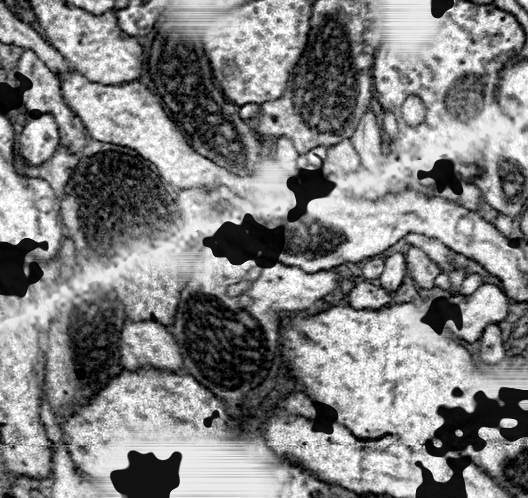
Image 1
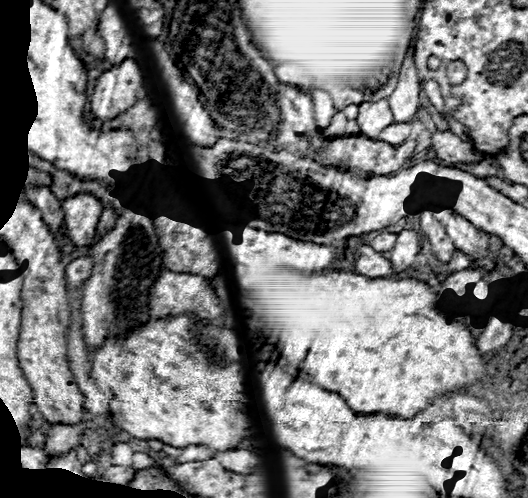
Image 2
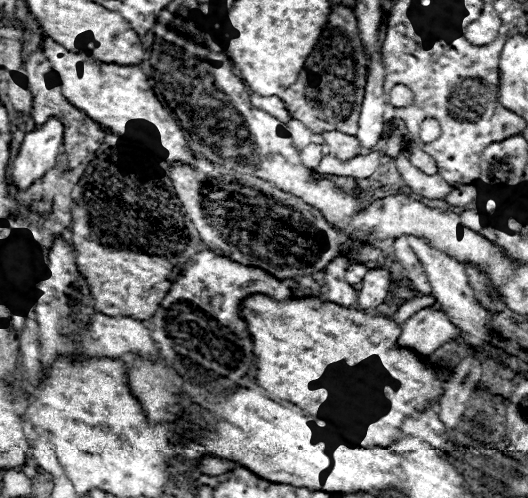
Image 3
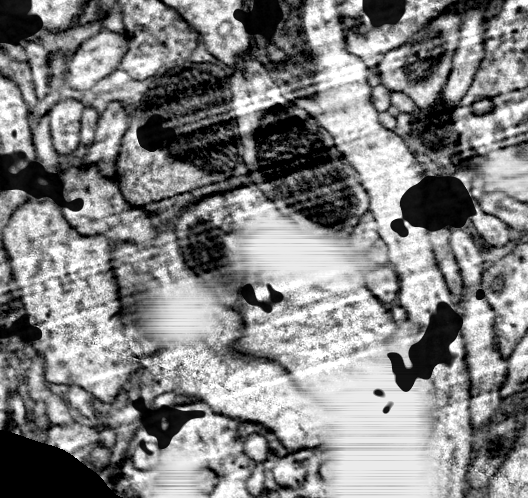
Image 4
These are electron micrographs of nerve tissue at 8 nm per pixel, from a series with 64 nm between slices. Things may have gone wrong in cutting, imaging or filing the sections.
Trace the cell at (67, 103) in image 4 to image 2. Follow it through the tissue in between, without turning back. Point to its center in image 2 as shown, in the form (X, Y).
(82, 211)

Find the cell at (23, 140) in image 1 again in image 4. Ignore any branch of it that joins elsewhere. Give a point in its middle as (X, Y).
(96, 59)

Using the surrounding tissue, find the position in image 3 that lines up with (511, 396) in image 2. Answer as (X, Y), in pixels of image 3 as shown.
(492, 424)

